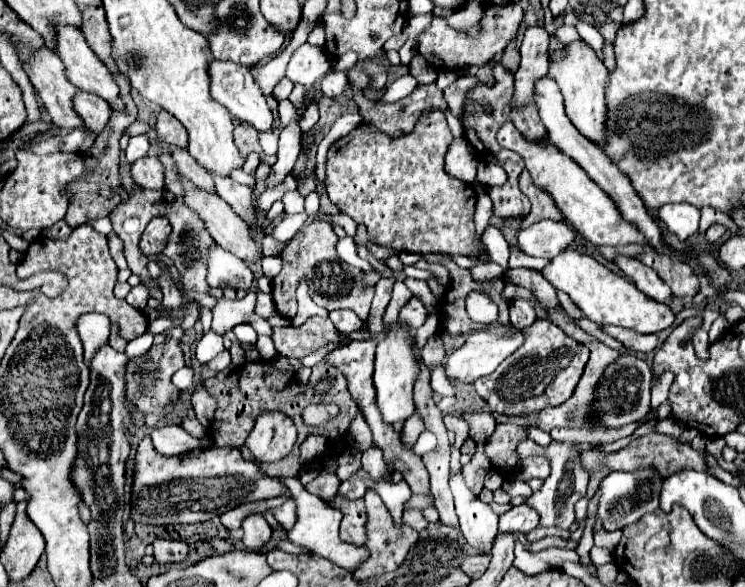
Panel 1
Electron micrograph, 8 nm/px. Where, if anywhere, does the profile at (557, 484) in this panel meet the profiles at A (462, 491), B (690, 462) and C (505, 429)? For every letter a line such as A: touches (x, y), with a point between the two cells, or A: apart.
A: apart
B: touches (583, 467)
C: touches (517, 447)

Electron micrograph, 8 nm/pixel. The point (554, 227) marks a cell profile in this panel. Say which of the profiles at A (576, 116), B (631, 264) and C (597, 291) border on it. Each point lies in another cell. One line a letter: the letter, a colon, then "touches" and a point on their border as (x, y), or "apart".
A: apart
B: apart
C: touches (560, 252)

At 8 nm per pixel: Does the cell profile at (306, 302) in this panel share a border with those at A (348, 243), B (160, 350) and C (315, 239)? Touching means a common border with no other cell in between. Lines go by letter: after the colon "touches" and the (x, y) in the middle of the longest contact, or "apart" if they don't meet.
A: apart
B: apart
C: touches (309, 296)

